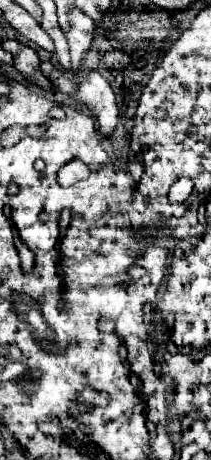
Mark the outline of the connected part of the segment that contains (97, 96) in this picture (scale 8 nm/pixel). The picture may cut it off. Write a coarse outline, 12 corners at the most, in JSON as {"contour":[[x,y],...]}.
{"contour":[[50,61],[42,73],[56,89],[88,107],[104,137],[118,123],[110,83],[92,71],[84,83],[66,79]]}

